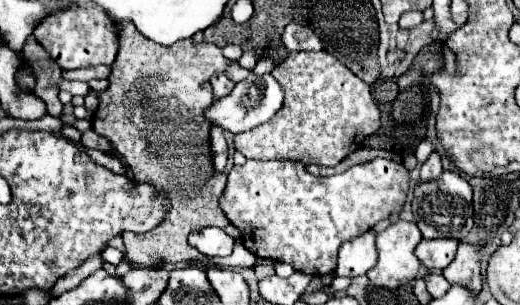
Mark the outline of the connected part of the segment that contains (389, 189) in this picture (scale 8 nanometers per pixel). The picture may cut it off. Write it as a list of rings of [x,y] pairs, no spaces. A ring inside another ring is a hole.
[[[376,158],[366,164],[348,168],[342,174],[316,178],[306,172],[304,166],[292,160],[246,160],[244,166],[234,166],[228,174],[226,190],[220,198],[220,206],[228,220],[242,230],[242,242],[258,258],[278,260],[290,264],[294,270],[322,276],[336,270],[338,248],[366,230],[378,220],[388,218],[392,210],[400,210],[408,192],[408,170],[394,160]]]

